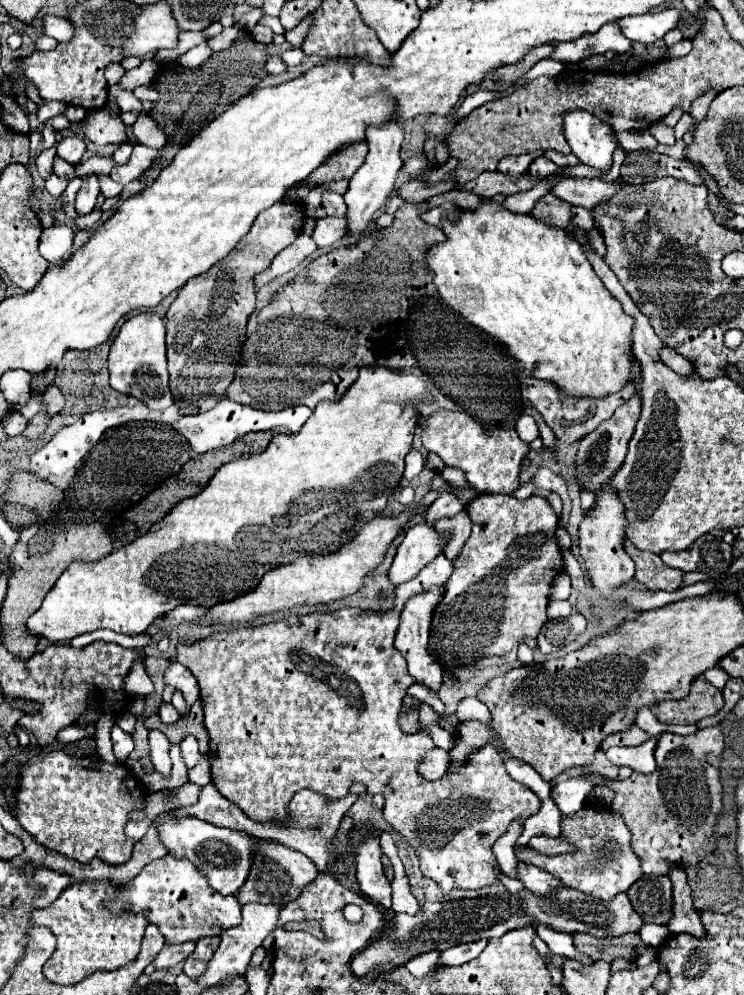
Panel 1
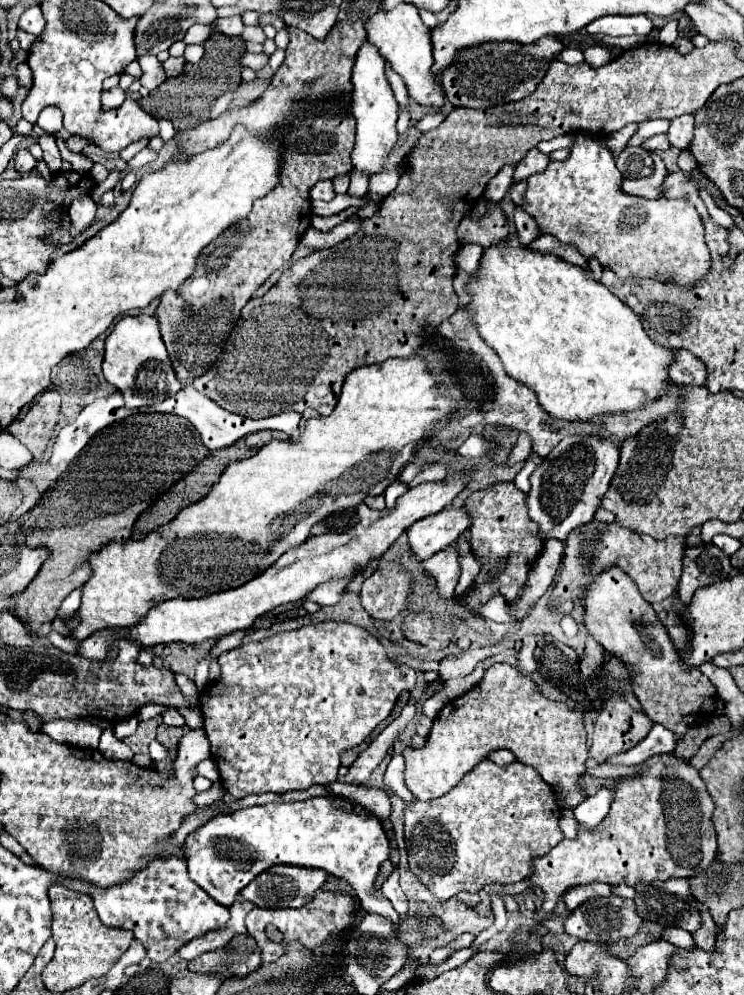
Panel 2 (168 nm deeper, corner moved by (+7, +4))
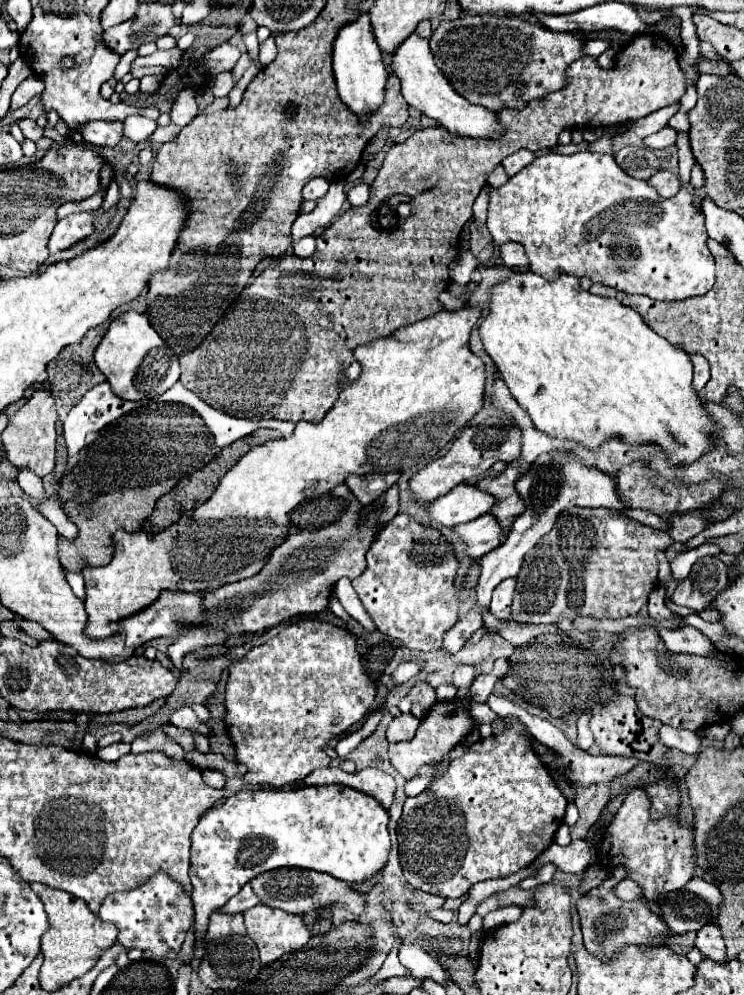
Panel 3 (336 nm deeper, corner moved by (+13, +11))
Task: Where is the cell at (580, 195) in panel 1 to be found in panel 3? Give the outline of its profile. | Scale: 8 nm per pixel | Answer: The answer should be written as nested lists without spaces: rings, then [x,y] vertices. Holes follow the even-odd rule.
[[[662,169],[660,173],[656,173],[656,177],[652,177],[652,181],[648,181],[662,197],[674,197],[680,191],[680,179],[678,175]]]

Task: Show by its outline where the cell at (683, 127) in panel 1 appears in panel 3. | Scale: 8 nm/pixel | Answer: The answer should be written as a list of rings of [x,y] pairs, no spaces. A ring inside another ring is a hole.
[[[676,113],[676,115],[668,121],[668,125],[670,125],[672,129],[676,129],[676,131],[688,131],[688,129],[690,129],[688,115],[686,115],[686,113]]]

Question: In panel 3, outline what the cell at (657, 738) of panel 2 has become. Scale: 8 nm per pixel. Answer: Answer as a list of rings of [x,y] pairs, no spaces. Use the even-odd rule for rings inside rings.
[[[668,725],[660,727],[660,741],[666,747],[674,747],[682,753],[700,753],[702,737],[690,729],[674,729]]]

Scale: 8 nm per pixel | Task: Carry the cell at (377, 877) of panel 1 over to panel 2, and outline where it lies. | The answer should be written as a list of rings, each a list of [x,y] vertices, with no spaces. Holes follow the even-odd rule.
[[[314,798],[304,802],[272,802],[214,816],[188,834],[184,848],[190,878],[220,904],[232,906],[236,894],[254,880],[258,872],[264,872],[264,868],[272,864],[294,864],[322,868],[328,874],[348,880],[366,912],[398,920],[398,912],[390,900],[374,886],[380,864],[390,854],[382,822],[350,800]]]

